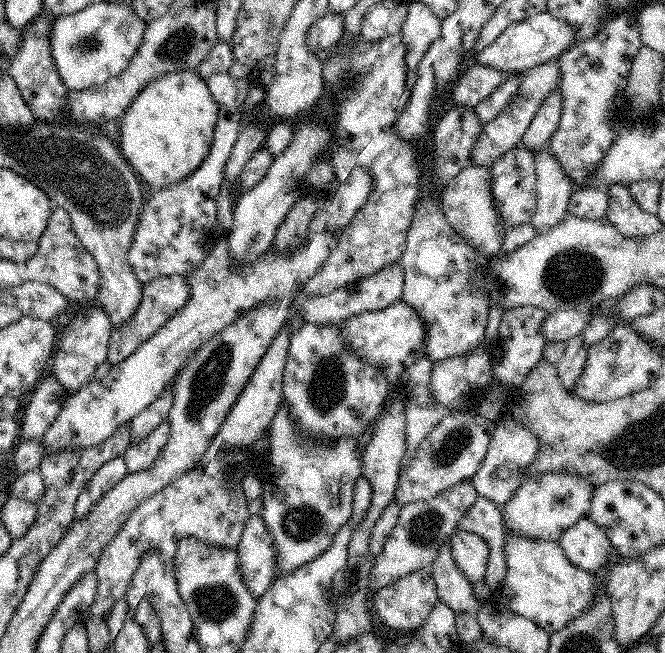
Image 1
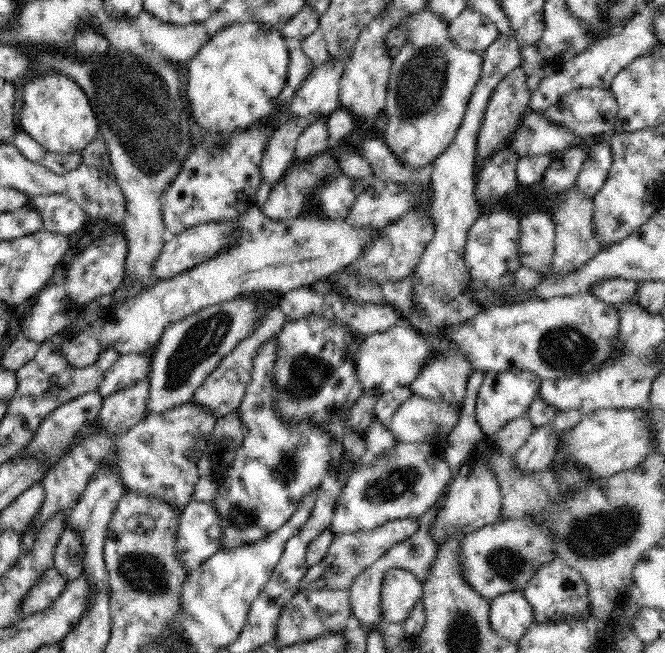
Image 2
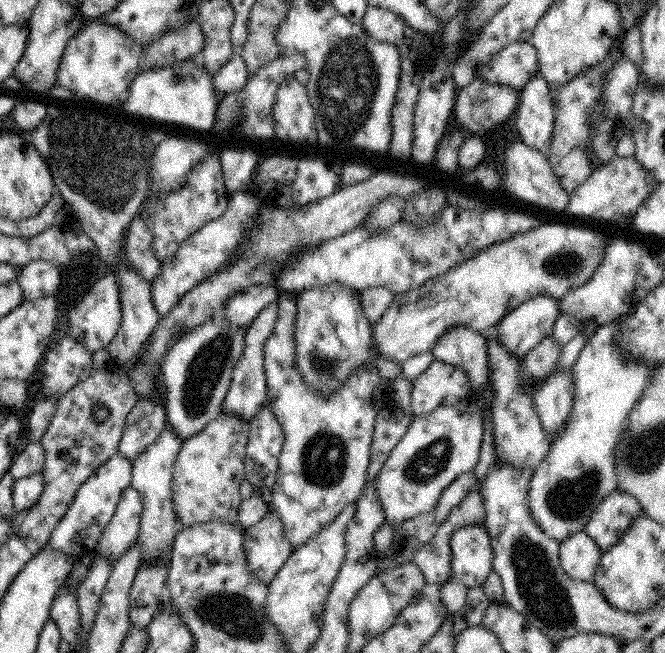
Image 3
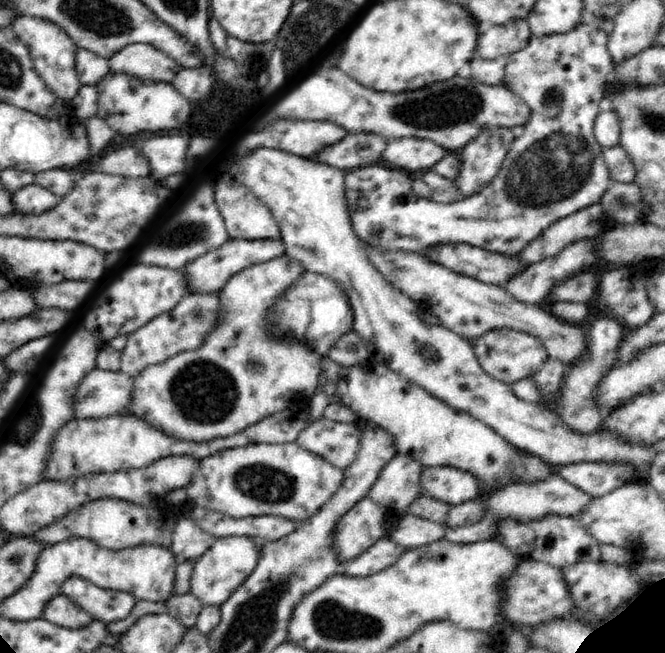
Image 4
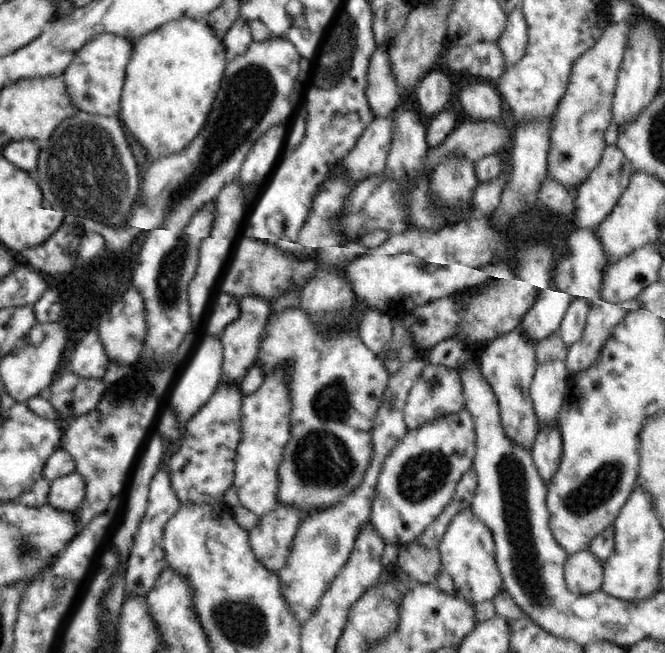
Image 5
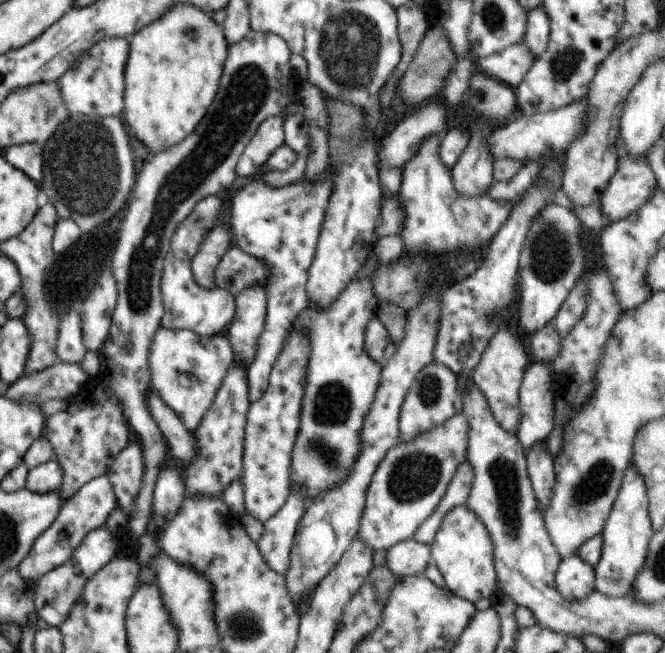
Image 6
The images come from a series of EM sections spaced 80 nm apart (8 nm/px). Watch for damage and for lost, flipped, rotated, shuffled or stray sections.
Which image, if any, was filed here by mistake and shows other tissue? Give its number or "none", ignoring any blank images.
none

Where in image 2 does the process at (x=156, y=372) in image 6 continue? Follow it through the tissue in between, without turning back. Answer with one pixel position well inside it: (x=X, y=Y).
(x=190, y=350)

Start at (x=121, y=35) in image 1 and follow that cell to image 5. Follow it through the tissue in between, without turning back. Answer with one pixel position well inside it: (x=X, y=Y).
(x=94, y=79)

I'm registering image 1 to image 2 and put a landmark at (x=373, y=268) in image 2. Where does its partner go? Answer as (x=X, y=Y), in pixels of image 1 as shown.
(x=362, y=250)

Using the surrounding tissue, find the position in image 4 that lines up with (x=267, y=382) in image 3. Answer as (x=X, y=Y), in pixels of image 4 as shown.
(x=217, y=296)

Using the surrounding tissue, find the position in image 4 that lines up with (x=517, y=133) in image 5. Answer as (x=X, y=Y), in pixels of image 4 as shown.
(x=603, y=373)

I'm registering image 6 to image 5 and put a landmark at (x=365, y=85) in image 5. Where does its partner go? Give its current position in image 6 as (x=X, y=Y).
(x=390, y=93)

